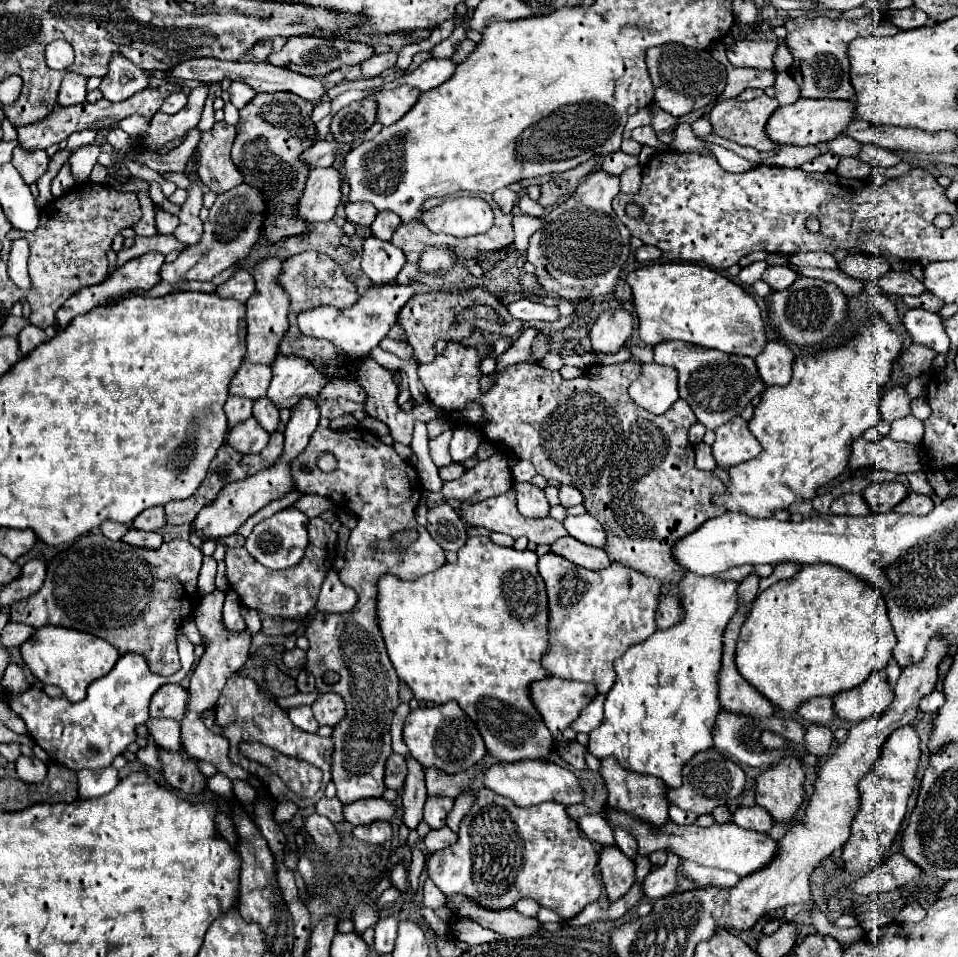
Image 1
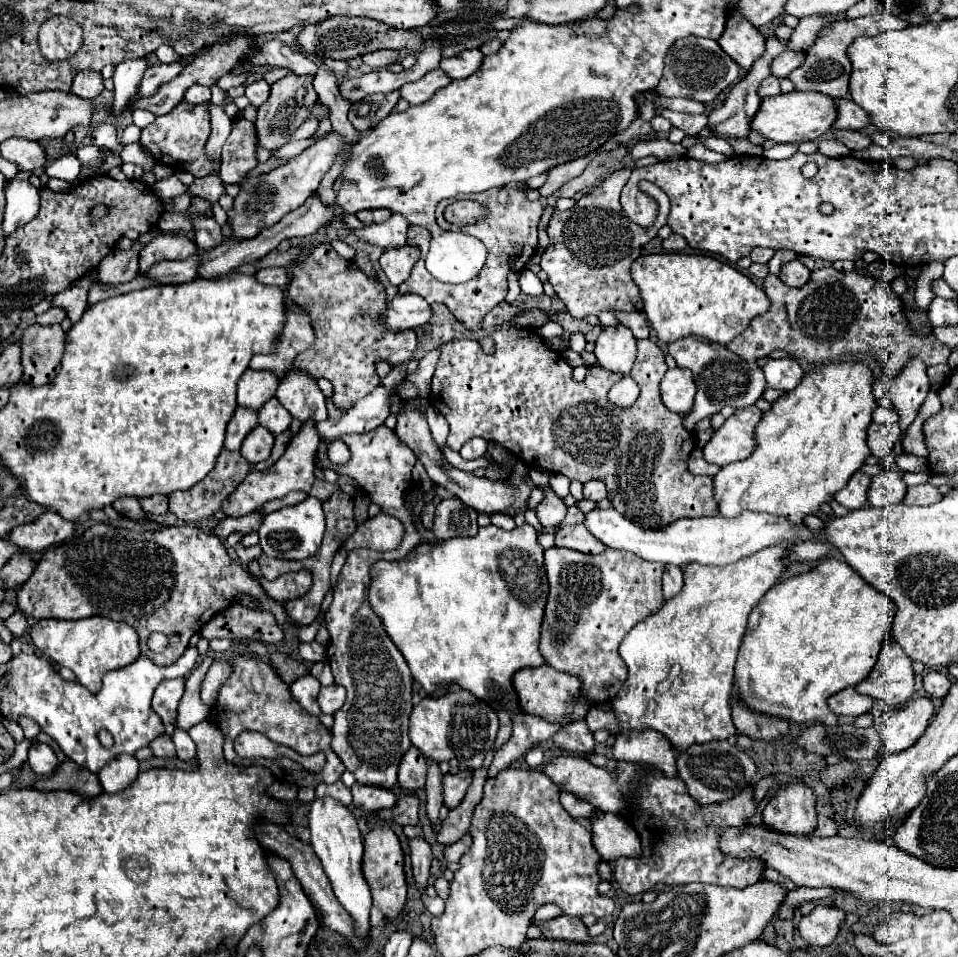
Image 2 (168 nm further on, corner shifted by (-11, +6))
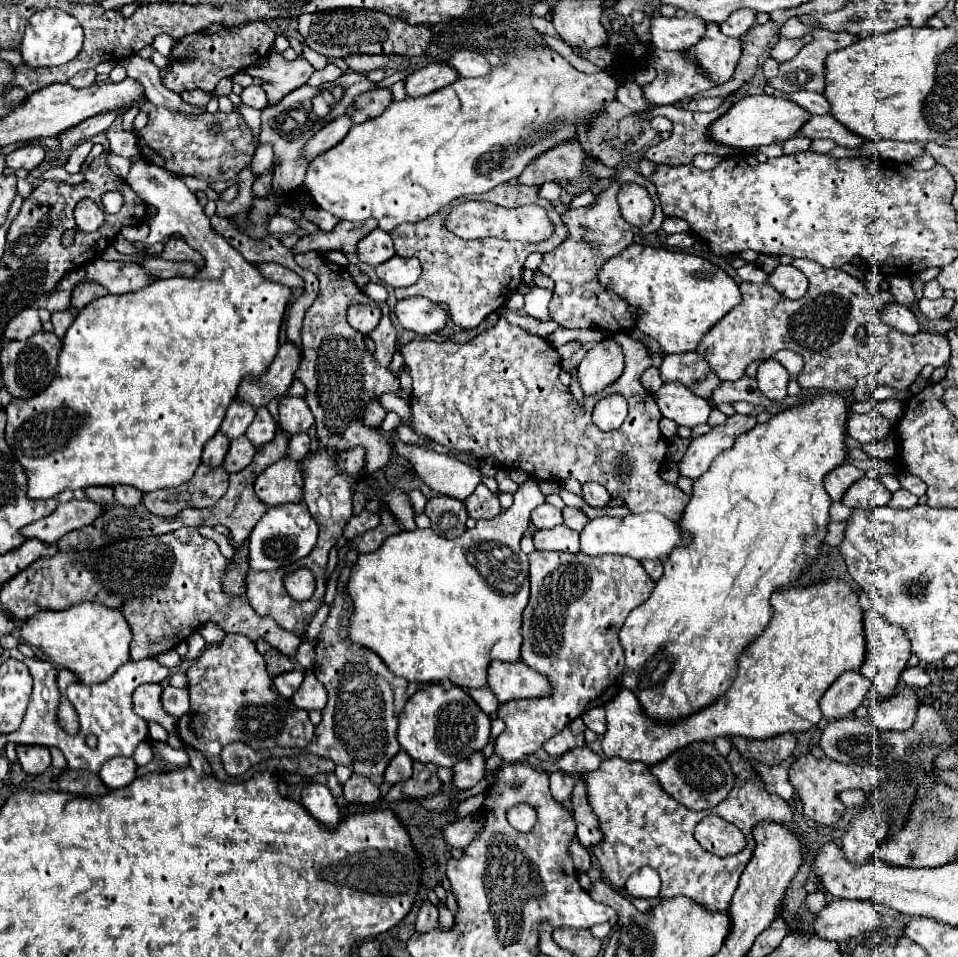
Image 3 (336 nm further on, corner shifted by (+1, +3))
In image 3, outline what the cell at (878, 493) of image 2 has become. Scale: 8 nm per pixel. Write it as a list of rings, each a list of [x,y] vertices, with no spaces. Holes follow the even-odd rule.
[[[862,477],[846,491],[846,495],[842,497],[842,503],[850,509],[856,509],[856,507],[872,509],[872,507],[886,505],[890,501],[890,497],[892,497],[892,493],[882,485],[880,479]]]

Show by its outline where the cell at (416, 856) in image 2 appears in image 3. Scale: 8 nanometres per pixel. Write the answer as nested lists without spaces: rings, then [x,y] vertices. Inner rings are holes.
[[[422,901],[418,917],[416,917],[416,931],[432,931],[438,927],[438,911],[430,901]]]

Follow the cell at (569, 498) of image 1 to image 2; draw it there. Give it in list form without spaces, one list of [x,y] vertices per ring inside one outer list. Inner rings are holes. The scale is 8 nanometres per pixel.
[[[590,480],[584,484],[584,498],[598,502],[606,496],[608,496],[608,490],[606,490],[606,484],[602,480]]]

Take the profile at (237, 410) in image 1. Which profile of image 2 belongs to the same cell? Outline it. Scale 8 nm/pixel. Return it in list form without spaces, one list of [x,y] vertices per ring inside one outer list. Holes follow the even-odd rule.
[[[236,410],[236,414],[232,416],[232,422],[226,428],[226,440],[224,440],[224,448],[230,452],[240,450],[242,440],[246,438],[246,434],[250,430],[254,430],[258,426],[258,416],[250,410]]]

